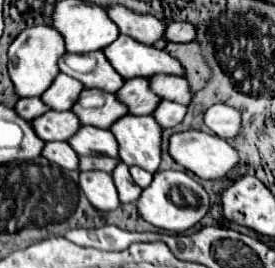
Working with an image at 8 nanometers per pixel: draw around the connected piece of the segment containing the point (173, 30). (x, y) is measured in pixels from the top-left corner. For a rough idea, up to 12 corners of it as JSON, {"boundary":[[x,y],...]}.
{"boundary":[[168,23],[164,39],[172,43],[194,41],[190,23]]}

